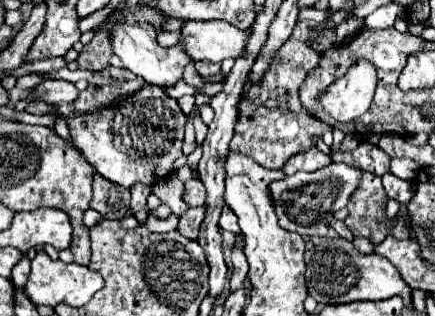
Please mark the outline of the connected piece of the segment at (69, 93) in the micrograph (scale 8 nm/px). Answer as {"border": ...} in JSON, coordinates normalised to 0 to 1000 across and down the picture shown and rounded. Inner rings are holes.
{"border":[[[106,250],[101,263],[83,269],[69,294],[69,313],[51,313],[37,332],[37,351],[55,351],[64,326],[101,320],[101,326],[170,326],[179,307],[179,282],[170,263],[147,250]]]}

